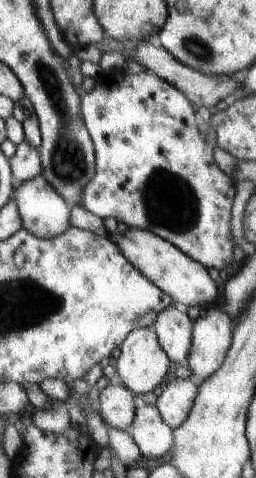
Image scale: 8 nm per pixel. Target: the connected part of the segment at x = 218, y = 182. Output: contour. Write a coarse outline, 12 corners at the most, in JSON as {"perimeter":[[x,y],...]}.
{"perimeter":[[110,68],[83,209],[229,273],[236,188],[195,106]]}

